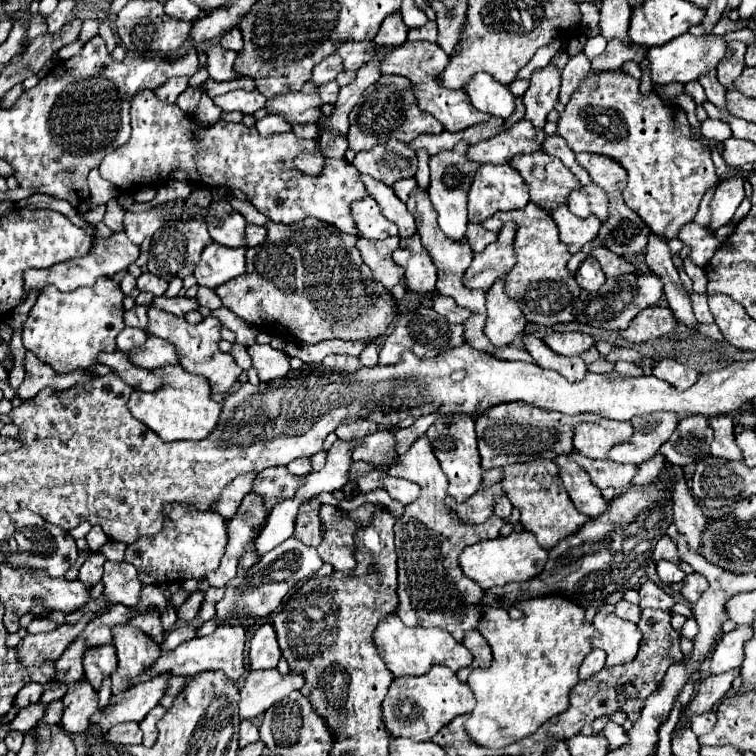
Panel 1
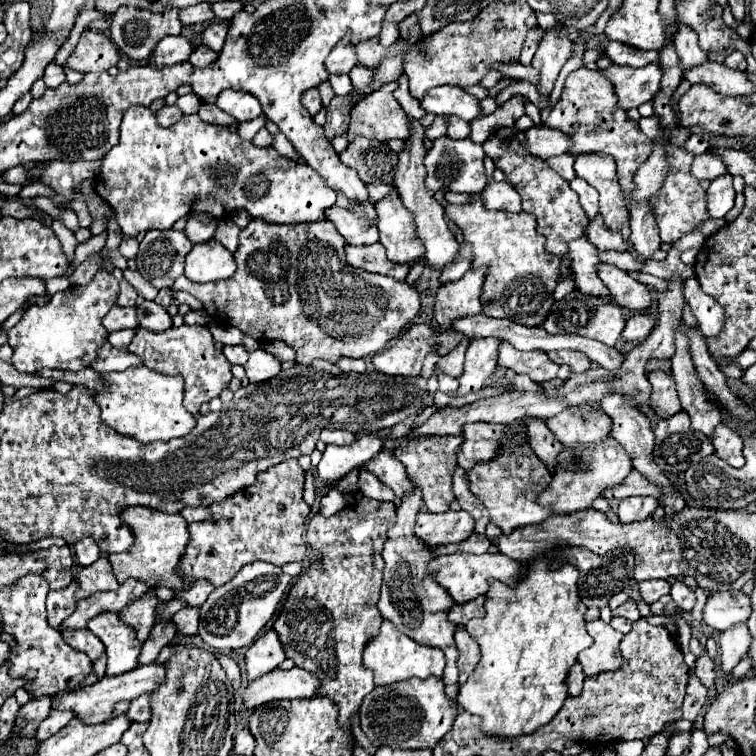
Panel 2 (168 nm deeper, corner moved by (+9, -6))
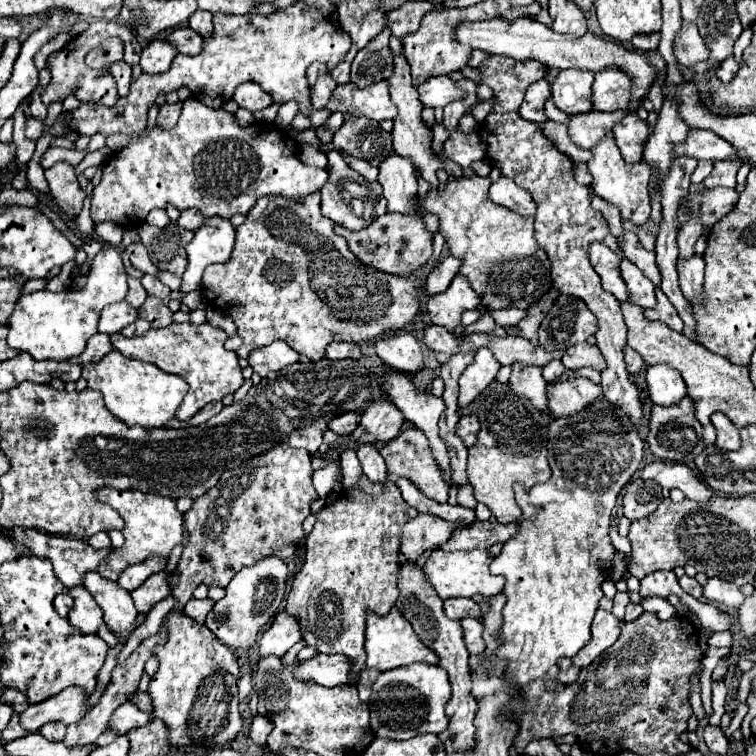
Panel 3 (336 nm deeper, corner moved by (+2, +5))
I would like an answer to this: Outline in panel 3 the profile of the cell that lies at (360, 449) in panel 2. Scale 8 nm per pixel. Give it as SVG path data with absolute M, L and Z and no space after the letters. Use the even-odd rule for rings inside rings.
M387 400L369 402L361 416L361 426L365 426L369 434L377 434L377 440L383 444L399 434L403 422L405 418L401 410Z

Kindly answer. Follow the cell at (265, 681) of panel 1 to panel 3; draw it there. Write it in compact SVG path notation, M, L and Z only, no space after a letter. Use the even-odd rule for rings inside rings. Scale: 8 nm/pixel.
M319 654L311 660L301 662L295 676L299 680L315 680L321 686L339 686L347 684L351 672L351 660L341 654Z

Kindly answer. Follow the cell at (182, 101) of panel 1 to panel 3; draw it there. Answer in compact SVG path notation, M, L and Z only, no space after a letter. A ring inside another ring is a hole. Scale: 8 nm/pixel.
M181 102L177 104L163 104L157 116L157 126L159 128L173 128L177 124L177 118L181 114Z

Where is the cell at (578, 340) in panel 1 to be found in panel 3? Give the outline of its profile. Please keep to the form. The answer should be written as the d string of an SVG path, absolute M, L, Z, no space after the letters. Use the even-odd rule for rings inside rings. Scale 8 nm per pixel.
M581 342L581 344L573 344L565 350L565 356L563 356L563 364L565 368L569 370L579 370L579 368L593 368L593 370L603 370L607 364L599 352L597 346L591 346L587 342Z

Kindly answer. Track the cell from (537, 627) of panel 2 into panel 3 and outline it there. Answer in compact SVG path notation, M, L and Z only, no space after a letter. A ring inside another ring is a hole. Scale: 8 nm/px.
M599 396L595 404L589 404L575 416L555 418L547 426L547 436L547 458L553 474L549 482L537 484L531 490L515 484L515 500L523 510L519 532L503 544L499 556L491 562L491 572L505 578L503 592L507 596L497 656L509 660L507 680L519 686L537 678L557 678L557 660L561 656L575 656L575 652L589 642L589 628L595 610L599 608L599 600L603 598L601 584L607 580L611 558L615 554L609 538L611 510L617 502L617 494L633 478L643 460L643 440L639 438L637 428L631 428L631 420L627 420L627 416L615 416L611 402L605 396Z

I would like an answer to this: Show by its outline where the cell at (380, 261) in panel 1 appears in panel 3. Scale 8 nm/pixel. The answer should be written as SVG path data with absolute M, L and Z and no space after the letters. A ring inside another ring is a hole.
M387 212L385 216L379 216L379 220L375 220L373 224L369 224L359 232L339 228L339 224L335 226L335 232L347 240L351 252L365 266L373 266L375 270L395 274L395 276L417 272L423 264L427 264L427 260L433 254L433 232L427 230L421 216L401 216L401 214Z

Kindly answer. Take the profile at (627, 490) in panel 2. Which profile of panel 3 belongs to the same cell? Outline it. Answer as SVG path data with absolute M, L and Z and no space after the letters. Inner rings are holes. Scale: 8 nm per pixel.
M651 462L641 470L643 480L655 480L663 488L679 488L687 498L697 502L707 502L715 496L711 488L707 488L697 474L687 468L685 464L673 464L673 462Z

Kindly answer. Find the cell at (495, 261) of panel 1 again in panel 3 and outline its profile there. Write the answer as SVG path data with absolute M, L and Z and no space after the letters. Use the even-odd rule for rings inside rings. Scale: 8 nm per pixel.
M457 274L443 294L429 298L427 314L431 316L433 324L445 326L449 332L453 332L461 324L463 312L475 310L479 302L481 300L469 286L469 282L461 274Z

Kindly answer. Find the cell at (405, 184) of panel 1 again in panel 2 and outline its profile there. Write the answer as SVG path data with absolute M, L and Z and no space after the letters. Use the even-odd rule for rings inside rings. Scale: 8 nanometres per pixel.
M382 183L380 185L366 185L366 187L368 187L368 193L370 193L372 201L380 201L394 191L394 185L382 185Z

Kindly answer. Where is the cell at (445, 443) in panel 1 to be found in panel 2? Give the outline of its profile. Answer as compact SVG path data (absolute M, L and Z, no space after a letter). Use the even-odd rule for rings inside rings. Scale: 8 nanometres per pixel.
M420 437L414 439L406 449L396 449L394 455L398 461L402 461L406 465L408 477L412 481L416 481L422 487L422 497L426 503L426 509L432 513L444 513L450 509L450 503L454 501L452 495L452 471L458 467L456 465L456 451L458 445L462 443L462 437Z

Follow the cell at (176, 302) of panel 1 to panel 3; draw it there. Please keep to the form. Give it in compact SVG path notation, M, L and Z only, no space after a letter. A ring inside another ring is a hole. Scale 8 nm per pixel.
M149 296L145 304L139 308L139 318L149 320L153 328L163 328L173 322L173 312L159 298Z

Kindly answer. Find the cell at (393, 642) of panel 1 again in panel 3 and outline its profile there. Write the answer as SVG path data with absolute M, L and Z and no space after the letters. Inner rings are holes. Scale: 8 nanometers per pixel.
M393 606L387 616L377 616L375 612L367 612L367 628L365 628L365 652L367 652L367 668L377 668L379 672L407 666L413 662L437 664L439 658L433 650L429 650L413 632L409 620Z

